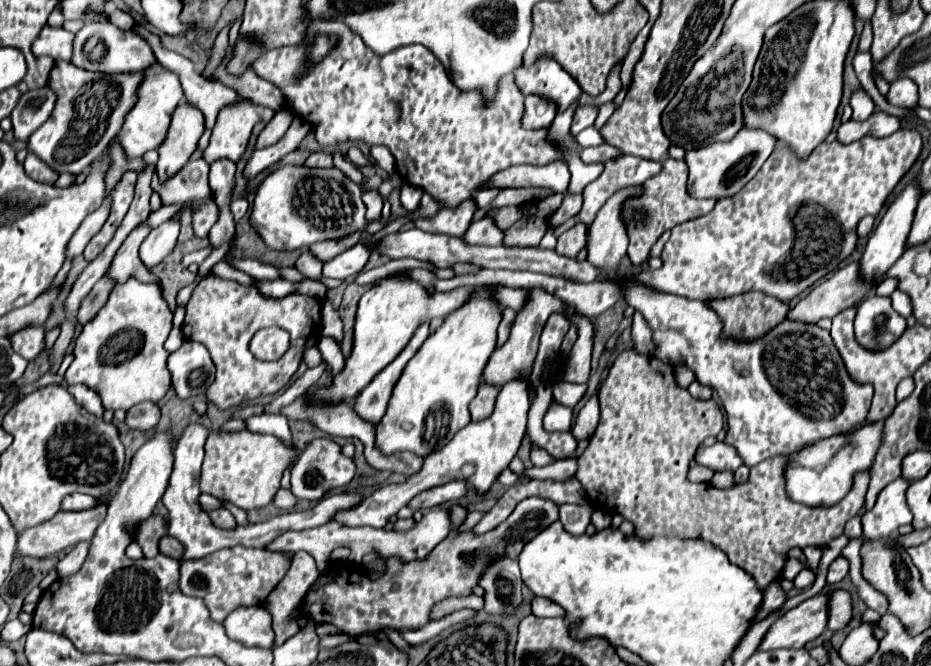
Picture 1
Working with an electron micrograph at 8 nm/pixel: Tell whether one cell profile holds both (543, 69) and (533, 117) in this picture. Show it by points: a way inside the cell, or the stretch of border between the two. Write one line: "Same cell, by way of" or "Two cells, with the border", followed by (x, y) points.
Two cells, with the border (525, 95), (536, 95), (544, 98), (549, 98), (550, 100), (552, 100), (552, 102), (556, 103), (557, 113)

